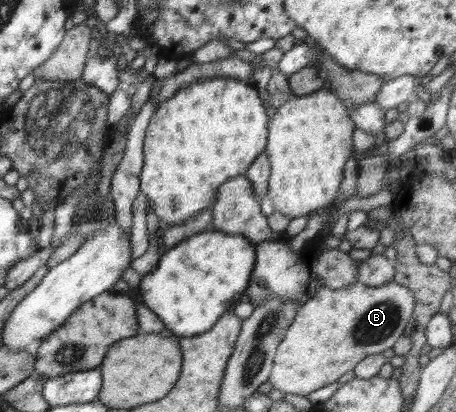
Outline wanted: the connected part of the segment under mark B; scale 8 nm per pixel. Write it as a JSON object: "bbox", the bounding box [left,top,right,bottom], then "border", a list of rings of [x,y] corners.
{"bbox":[267,281,415,396],"border":[[[357,281],[344,289],[318,289],[286,330],[267,381],[280,391],[302,396],[334,383],[361,360],[392,348],[405,333],[415,304],[413,292],[394,281],[380,287]]]}

